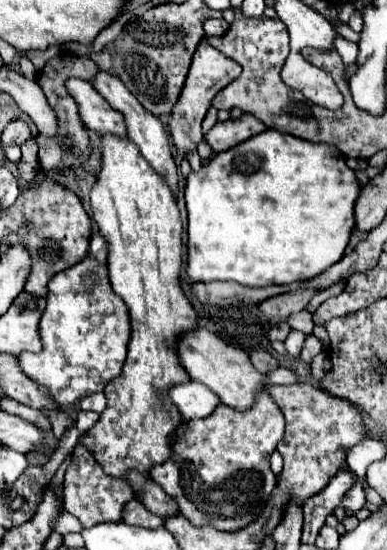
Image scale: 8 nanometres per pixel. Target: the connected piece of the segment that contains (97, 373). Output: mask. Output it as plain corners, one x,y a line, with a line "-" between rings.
87,255
49,281
47,309
41,317
41,339
43,351
21,353
19,365
27,377
47,387
61,407
103,391
107,381
121,373
131,339
131,323
127,305
111,289
105,265

